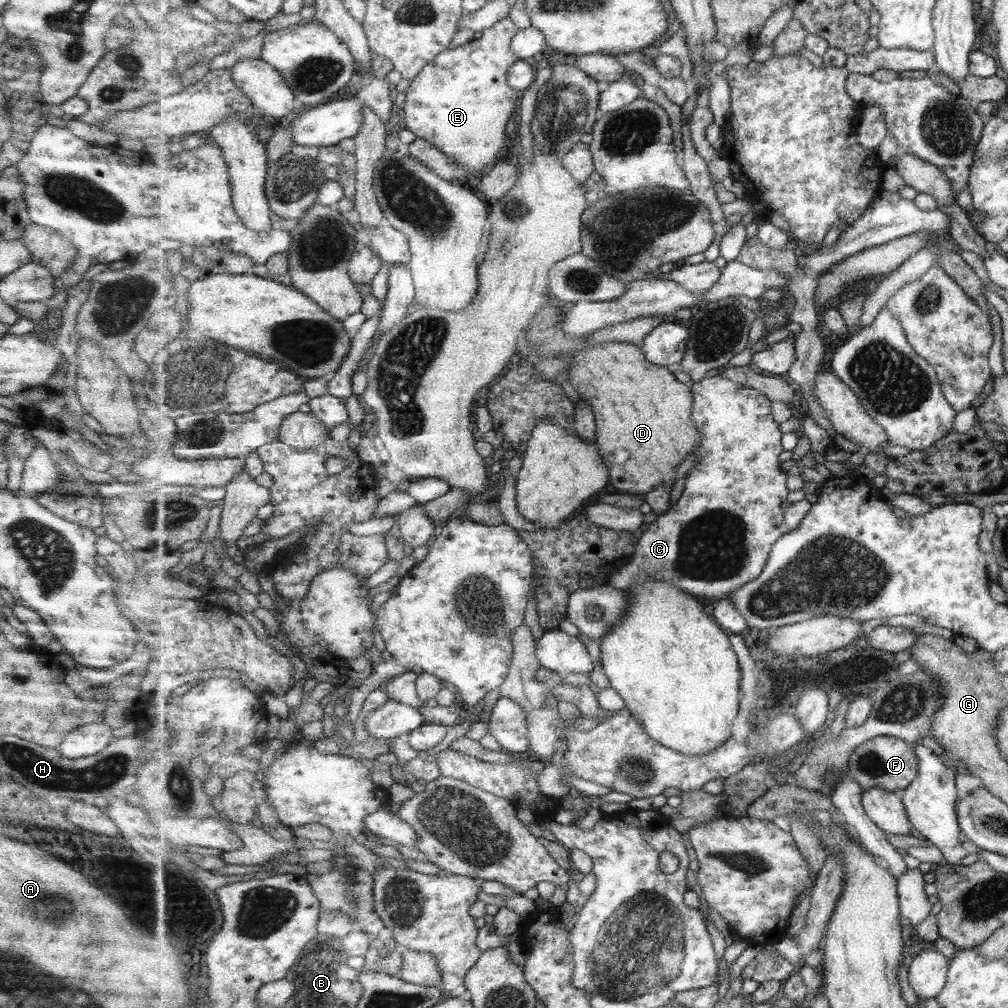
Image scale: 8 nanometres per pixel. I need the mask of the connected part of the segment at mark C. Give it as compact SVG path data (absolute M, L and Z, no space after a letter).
M720 375L693 383L691 388L694 393L693 418L702 434L702 443L691 455L703 458L695 460L699 464L683 477L677 502L665 515L650 518L629 566L613 574L613 578L608 578L608 584L618 589L643 585L653 576L672 582L698 598L725 599L728 594L757 580L764 573L776 542L790 531L785 524L785 509L781 506L789 496L789 476L781 471L779 458L784 450L784 433L779 428L780 422L773 418L773 401L755 388Z

